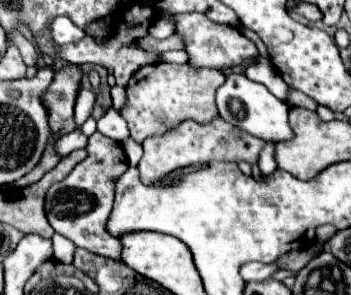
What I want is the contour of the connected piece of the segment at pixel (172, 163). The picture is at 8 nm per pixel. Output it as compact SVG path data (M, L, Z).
M215 117L213 121L199 125L197 121L181 121L181 125L169 129L169 133L157 135L157 137L147 137L143 141L143 149L145 155L139 161L139 171L141 171L141 181L145 185L151 185L159 179L163 179L165 175L169 175L171 171L175 171L177 167L189 167L189 165L203 165L209 161L247 161L249 165L257 163L259 159L259 151L263 147L263 141L245 133L243 129L237 129L235 125L229 125L227 121L223 121L221 117Z

